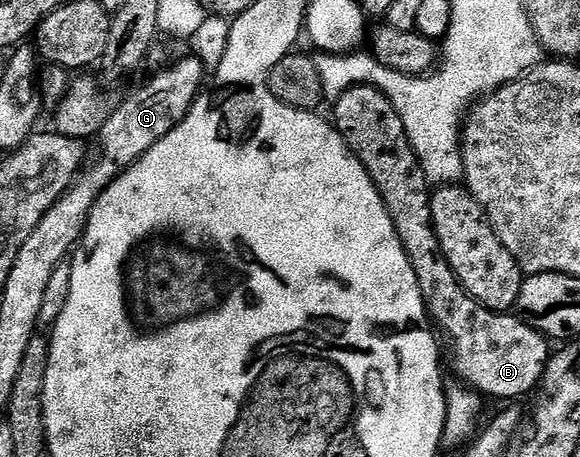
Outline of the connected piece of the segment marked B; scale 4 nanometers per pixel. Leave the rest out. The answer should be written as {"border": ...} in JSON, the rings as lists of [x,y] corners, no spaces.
{"border":[[[358,85],[346,89],[334,100],[336,107],[330,114],[331,122],[336,132],[343,137],[346,145],[358,157],[358,161],[366,169],[370,181],[378,189],[386,209],[390,213],[390,221],[394,221],[394,229],[402,241],[402,249],[414,269],[414,277],[418,277],[418,289],[426,301],[431,322],[438,328],[446,351],[452,354],[452,363],[456,366],[455,374],[467,383],[473,391],[480,392],[481,396],[493,395],[504,401],[520,401],[523,395],[528,395],[539,388],[544,370],[548,368],[550,358],[549,340],[542,333],[538,333],[515,313],[501,313],[484,307],[474,297],[465,293],[455,275],[453,275],[442,249],[438,245],[438,233],[434,229],[432,220],[432,191],[426,173],[418,161],[415,149],[410,145],[406,125],[402,125],[402,117],[398,117],[398,109],[381,93],[377,87]]]}

